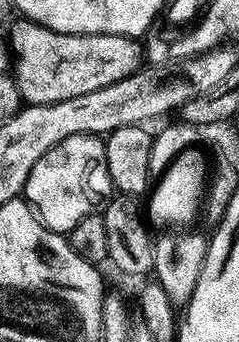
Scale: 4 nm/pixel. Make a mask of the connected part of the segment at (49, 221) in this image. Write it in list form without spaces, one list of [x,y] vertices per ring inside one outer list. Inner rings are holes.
[[[80,133],[64,137],[59,144],[46,151],[43,159],[35,163],[35,167],[31,167],[31,175],[25,184],[23,197],[32,205],[33,212],[46,227],[65,235],[71,227],[75,227],[75,223],[79,223],[79,219],[94,212],[113,192],[111,175],[107,171],[107,151],[104,140],[95,133]]]

